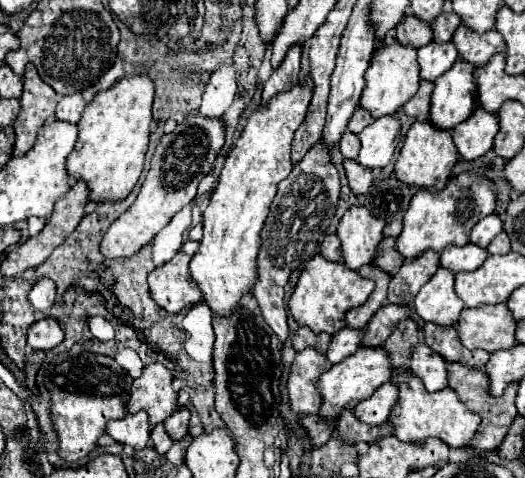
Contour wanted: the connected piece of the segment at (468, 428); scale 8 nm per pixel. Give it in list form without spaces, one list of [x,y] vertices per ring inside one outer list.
[[[394,368],[394,384],[398,386],[398,404],[394,404],[388,422],[394,426],[394,436],[402,442],[422,442],[426,438],[440,438],[452,448],[468,450],[468,442],[474,438],[480,424],[480,416],[470,412],[452,388],[442,388],[438,392],[426,392],[422,380],[412,372],[398,372]]]

